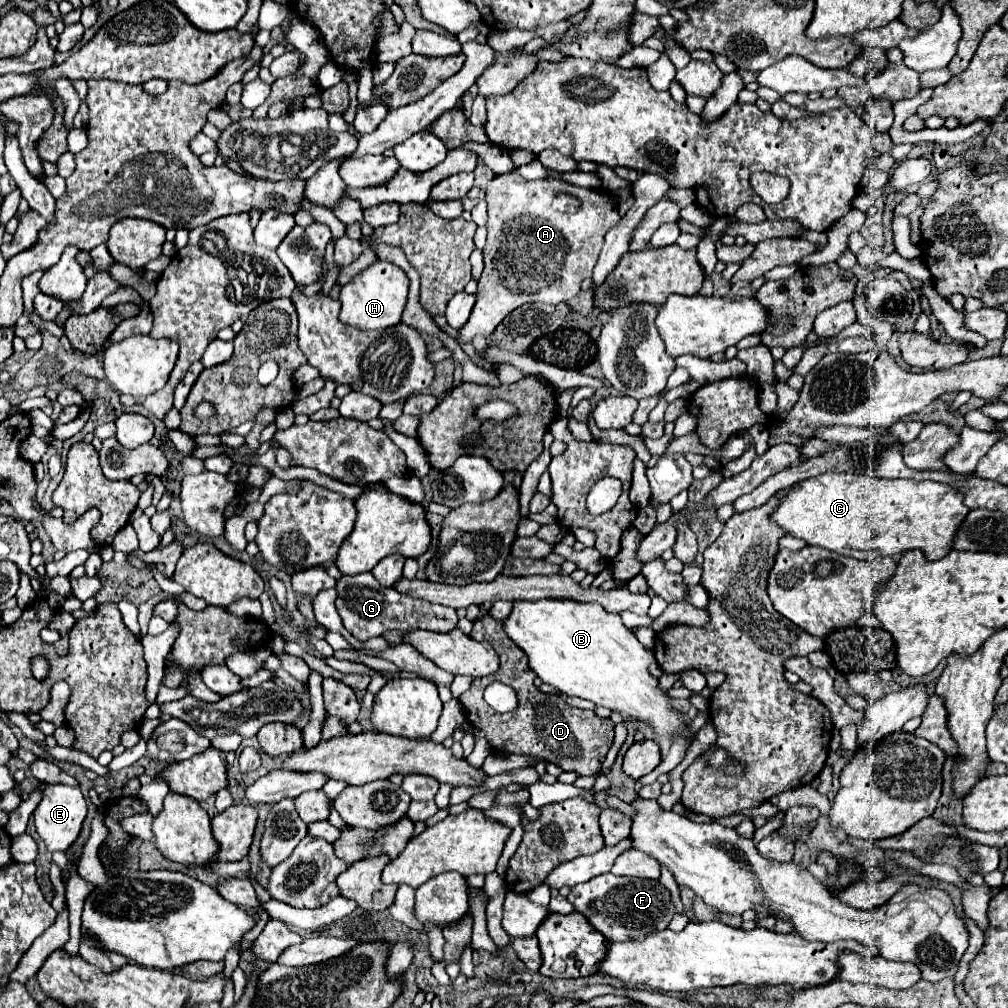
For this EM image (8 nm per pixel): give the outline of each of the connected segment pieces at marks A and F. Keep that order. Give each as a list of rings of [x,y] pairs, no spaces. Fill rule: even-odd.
[[[502,174],[494,178],[486,186],[486,202],[488,202],[488,240],[484,246],[484,272],[478,280],[476,304],[468,322],[458,330],[458,342],[468,344],[474,336],[490,336],[496,326],[510,314],[514,308],[526,302],[544,302],[544,304],[560,304],[574,298],[580,292],[580,284],[586,278],[592,278],[592,270],[596,266],[598,254],[604,244],[606,232],[620,222],[618,214],[618,198],[608,190],[586,190],[580,186],[572,186],[558,178],[542,178],[542,180],[524,180],[514,174]],[[550,182],[554,182],[556,192],[568,192],[582,200],[580,212],[576,214],[560,214],[550,208]]]
[[[600,874],[584,884],[576,884],[568,894],[568,900],[574,908],[586,916],[590,926],[598,930],[606,942],[624,942],[624,940],[642,940],[652,932],[668,928],[670,920],[676,914],[672,894],[662,886],[660,880],[632,880],[618,878],[614,874]]]

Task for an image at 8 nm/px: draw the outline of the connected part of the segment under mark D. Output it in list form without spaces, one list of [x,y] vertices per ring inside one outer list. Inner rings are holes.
[[[486,614],[486,616],[474,620],[474,628],[472,628],[470,636],[474,640],[488,640],[500,656],[500,672],[496,672],[492,676],[476,678],[472,688],[458,698],[468,712],[470,724],[474,728],[480,728],[486,734],[486,740],[490,742],[490,746],[504,754],[538,756],[538,758],[544,758],[544,760],[564,768],[566,772],[576,772],[580,776],[596,774],[606,758],[606,752],[612,746],[614,722],[610,718],[600,720],[592,710],[580,710],[580,708],[568,706],[566,700],[562,700],[562,696],[558,696],[558,694],[540,692],[534,686],[536,674],[528,666],[528,656],[524,656],[522,648],[518,648],[512,640],[508,640],[508,636],[504,636],[502,620],[496,620],[490,614]],[[496,680],[512,686],[518,692],[520,706],[514,712],[498,714],[484,702],[484,698],[482,698],[484,688]]]

